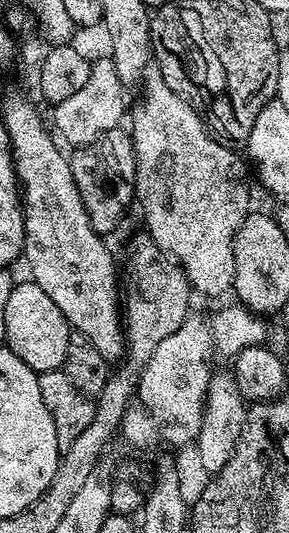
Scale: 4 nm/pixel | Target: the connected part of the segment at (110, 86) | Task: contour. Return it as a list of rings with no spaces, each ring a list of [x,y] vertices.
[[[93,59],[90,78],[86,78],[86,86],[82,86],[82,90],[78,90],[72,97],[66,98],[66,102],[55,105],[57,128],[55,131],[58,136],[58,131],[60,131],[59,139],[65,145],[68,143],[72,144],[71,146],[83,146],[102,138],[102,134],[106,134],[106,130],[121,127],[120,119],[123,116],[125,119],[126,116],[124,92],[126,92],[126,86],[122,82],[122,78],[118,78],[118,70],[114,68],[112,59]]]

